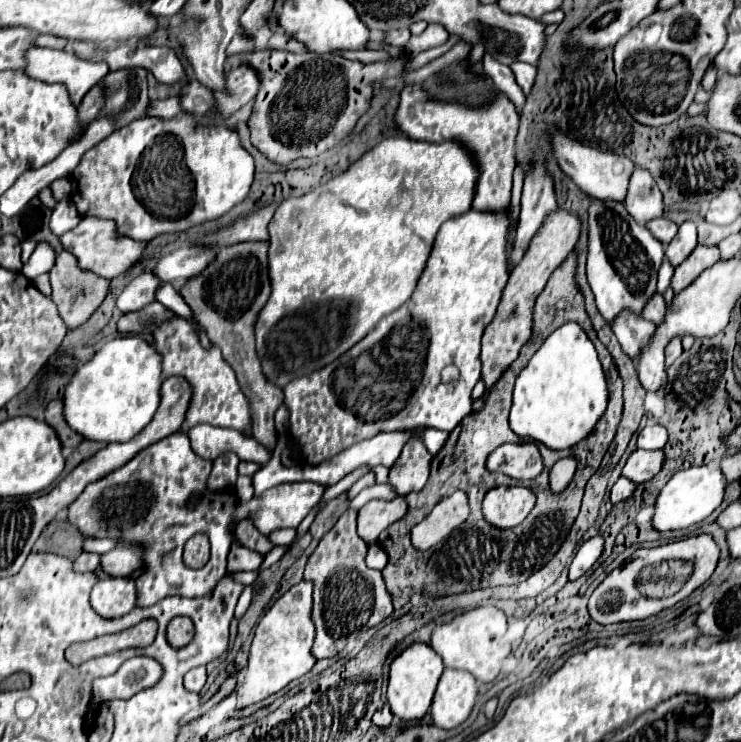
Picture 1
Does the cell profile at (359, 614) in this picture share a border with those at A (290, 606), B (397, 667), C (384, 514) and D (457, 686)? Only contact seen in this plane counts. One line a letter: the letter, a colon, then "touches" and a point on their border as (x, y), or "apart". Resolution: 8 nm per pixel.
A: touches (311, 619)
B: apart
C: touches (358, 532)
D: apart

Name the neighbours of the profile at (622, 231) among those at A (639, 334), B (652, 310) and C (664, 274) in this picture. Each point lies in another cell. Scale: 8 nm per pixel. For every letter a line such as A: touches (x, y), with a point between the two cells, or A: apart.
A: touches (621, 311)
B: touches (646, 301)
C: touches (657, 273)

